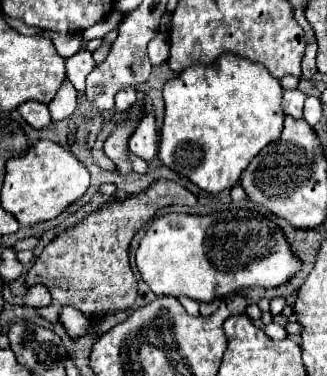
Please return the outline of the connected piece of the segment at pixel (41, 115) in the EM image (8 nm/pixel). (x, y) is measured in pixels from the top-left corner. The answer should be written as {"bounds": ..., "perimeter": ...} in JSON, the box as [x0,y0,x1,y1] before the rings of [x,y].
{"bounds":[18,100,50,128],"perimeter":[[[28,100],[24,102],[18,112],[22,114],[22,118],[34,126],[34,128],[44,128],[50,124],[50,112],[48,112],[48,106],[42,104],[42,102],[36,102],[36,100]]]}

